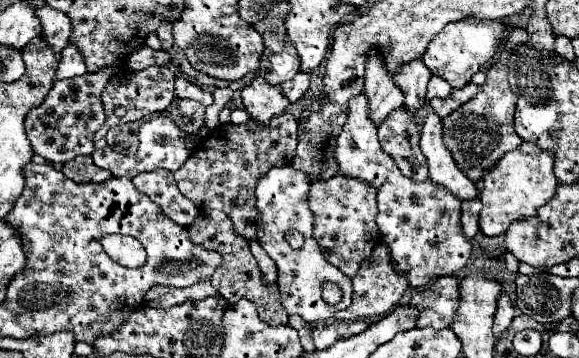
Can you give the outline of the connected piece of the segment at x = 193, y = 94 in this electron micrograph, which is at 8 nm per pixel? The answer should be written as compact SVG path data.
M177 76L177 78L175 78L175 96L177 96L177 98L191 98L191 100L197 100L197 102L201 102L201 104L205 104L205 106L213 104L211 92L207 92L207 90L203 90L203 88L199 88L197 84L185 80L183 76Z

